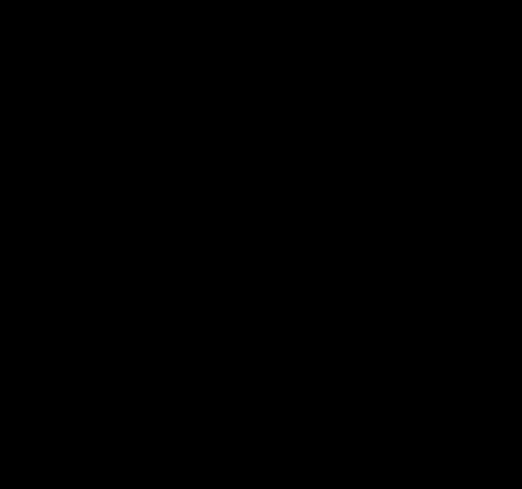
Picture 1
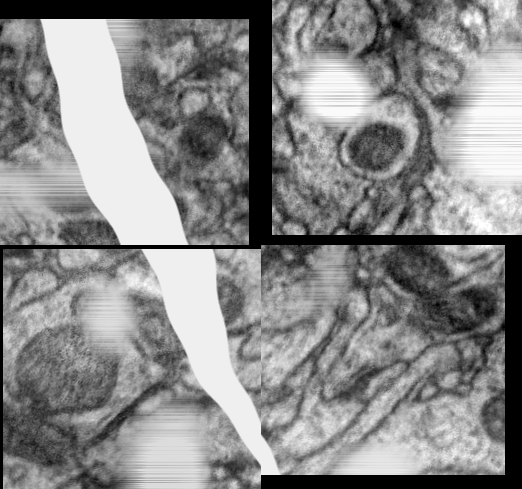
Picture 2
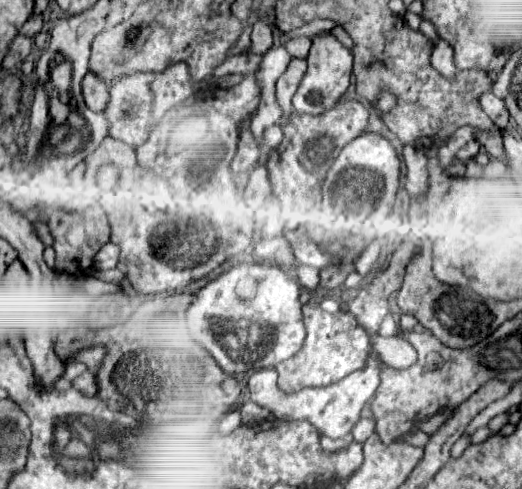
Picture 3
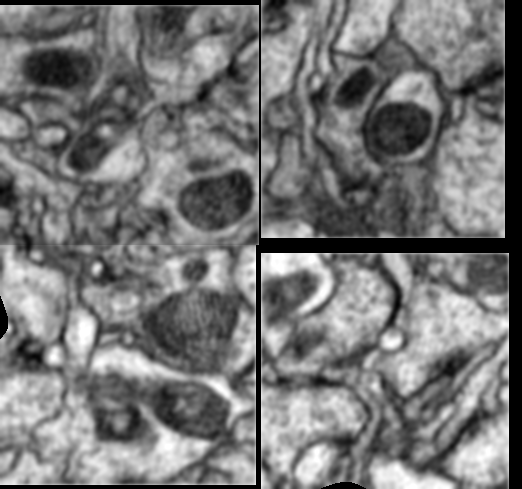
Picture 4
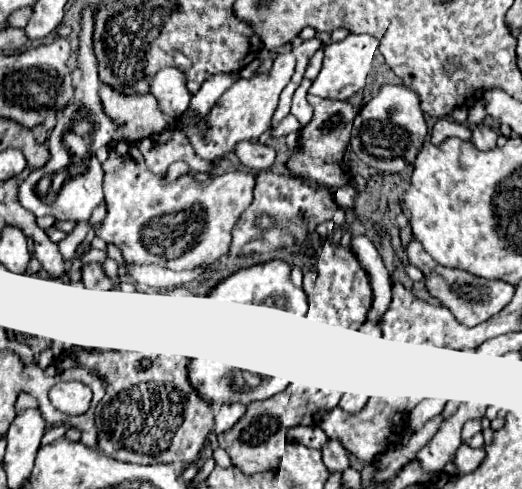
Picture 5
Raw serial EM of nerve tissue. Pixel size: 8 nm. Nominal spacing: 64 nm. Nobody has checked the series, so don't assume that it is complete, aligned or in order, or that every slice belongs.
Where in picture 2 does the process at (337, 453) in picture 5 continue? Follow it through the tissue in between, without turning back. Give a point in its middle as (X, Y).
(274, 356)

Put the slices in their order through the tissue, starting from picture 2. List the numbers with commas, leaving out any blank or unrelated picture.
2, 3, 4, 5

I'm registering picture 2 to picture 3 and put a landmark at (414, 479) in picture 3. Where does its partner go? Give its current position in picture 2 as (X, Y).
(353, 435)

